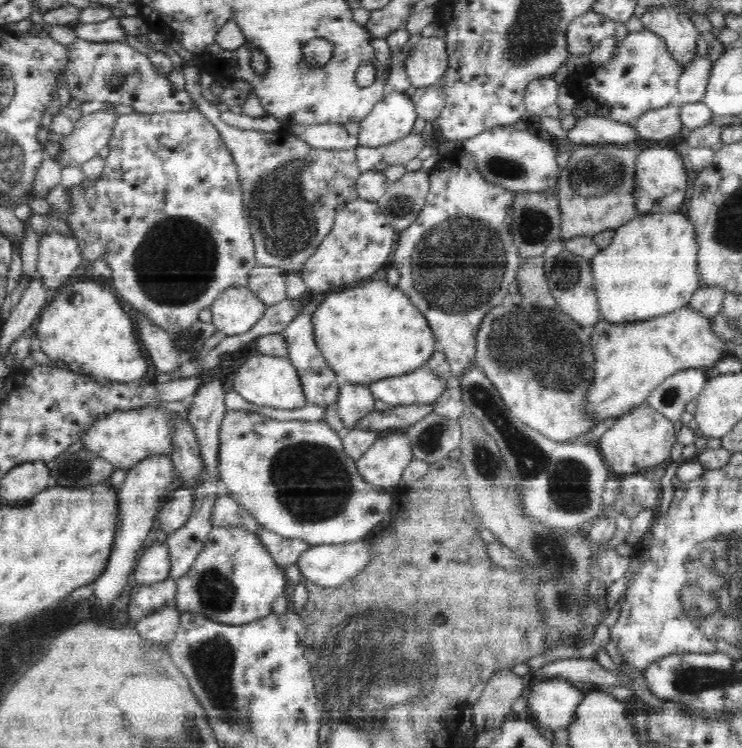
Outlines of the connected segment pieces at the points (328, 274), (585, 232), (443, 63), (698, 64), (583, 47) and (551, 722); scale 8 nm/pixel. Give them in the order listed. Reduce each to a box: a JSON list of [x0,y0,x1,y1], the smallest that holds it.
[[298,198,396,294],[557,145,640,241],[404,37,448,88],[678,56,713,104],[567,10,618,57],[525,678,585,732]]

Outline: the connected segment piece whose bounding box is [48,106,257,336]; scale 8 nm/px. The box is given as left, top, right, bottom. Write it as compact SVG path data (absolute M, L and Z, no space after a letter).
M197 106L183 109L182 112L160 112L158 114L142 114L133 112L131 114L118 115L114 124L113 136L110 138L110 152L104 158L104 172L98 180L92 181L87 187L78 188L74 186L67 190L65 197L71 199L71 205L65 212L51 207L49 216L67 220L73 237L79 244L84 262L94 262L101 258L110 267L113 273L112 289L122 300L132 304L136 310L142 312L154 324L160 326L172 336L177 335L184 329L190 328L194 322L198 321L198 316L204 308L211 308L214 300L228 288L232 286L247 286L250 279L250 272L257 265L255 257L255 246L250 233L248 221L244 216L243 194L238 180L238 173L231 152L220 139L220 133Z

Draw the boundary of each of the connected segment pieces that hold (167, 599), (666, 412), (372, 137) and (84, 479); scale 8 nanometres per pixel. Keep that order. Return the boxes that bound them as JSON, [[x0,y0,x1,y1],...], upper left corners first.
[[128,579,176,621],[646,369,707,422],[359,93,418,147],[45,448,115,489]]

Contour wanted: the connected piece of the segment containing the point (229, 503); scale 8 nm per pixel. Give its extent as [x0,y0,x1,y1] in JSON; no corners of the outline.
[212,492,261,533]

